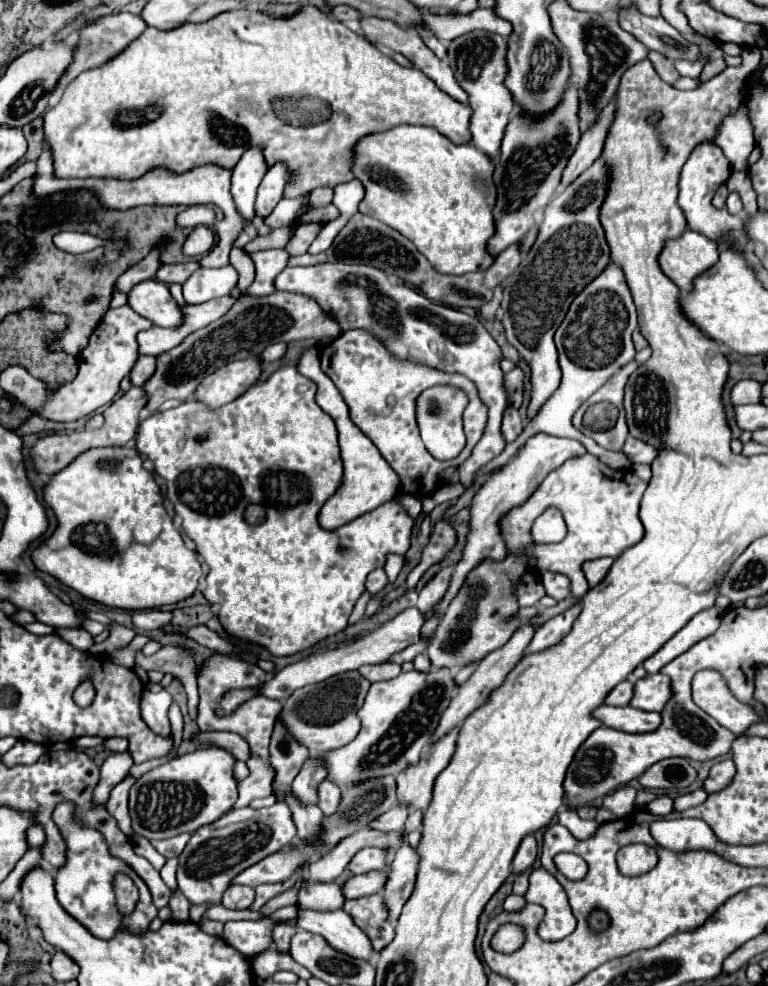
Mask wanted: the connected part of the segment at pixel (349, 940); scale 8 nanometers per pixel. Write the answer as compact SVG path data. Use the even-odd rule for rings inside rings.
M297 908L297 926L323 936L333 948L361 960L371 960L371 942L361 928L353 924L353 918L339 910L319 912Z

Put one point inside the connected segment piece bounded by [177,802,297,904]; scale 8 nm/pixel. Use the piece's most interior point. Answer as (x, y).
(215, 854)

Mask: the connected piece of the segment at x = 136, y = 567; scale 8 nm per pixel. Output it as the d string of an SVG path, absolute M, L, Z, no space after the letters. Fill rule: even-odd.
M93 448L77 456L65 470L57 472L43 490L45 502L55 512L59 526L53 536L33 552L33 564L55 576L81 596L111 608L145 610L161 608L187 600L197 590L201 564L197 554L189 550L173 526L171 516L163 508L163 496L153 474L143 468L137 450L129 448ZM77 546L113 546L113 554L85 552Z

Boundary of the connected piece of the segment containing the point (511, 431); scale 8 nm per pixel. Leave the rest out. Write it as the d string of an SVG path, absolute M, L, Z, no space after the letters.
M507 408L505 410L501 432L503 432L507 442L513 442L523 432L523 420L521 420L521 416L519 416L519 412L515 408Z

